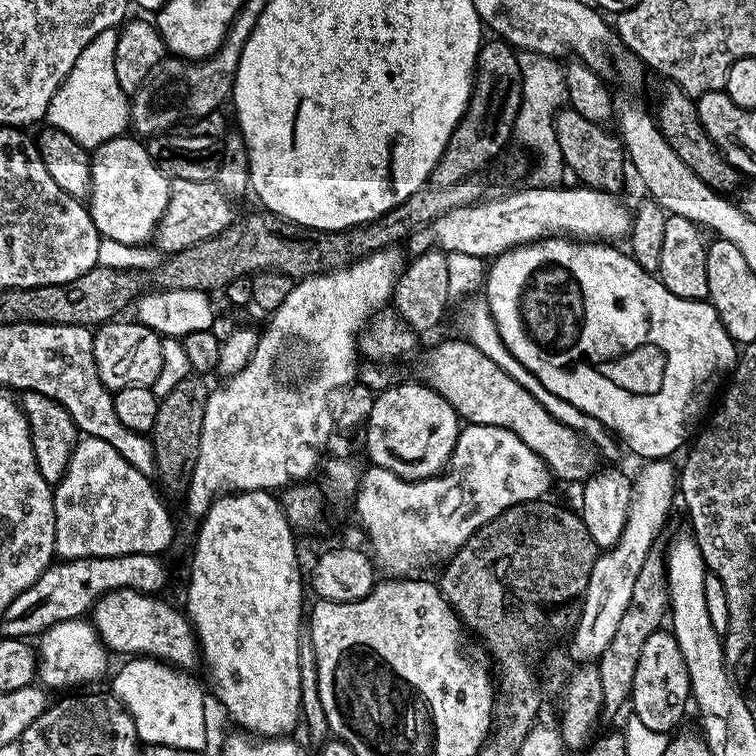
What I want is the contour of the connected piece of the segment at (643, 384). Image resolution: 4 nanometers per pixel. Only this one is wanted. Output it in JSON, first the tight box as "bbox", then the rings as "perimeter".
{"bbox":[482,236,738,461],"perimeter":[[[548,236],[532,244],[523,244],[491,261],[482,292],[506,350],[510,350],[510,354],[514,354],[514,358],[518,358],[518,362],[522,362],[522,366],[526,366],[526,370],[530,370],[530,374],[534,374],[534,378],[538,378],[538,382],[542,382],[542,386],[550,390],[550,394],[565,400],[577,413],[585,417],[593,416],[598,423],[605,424],[612,432],[617,432],[621,442],[634,455],[641,456],[641,461],[672,458],[680,447],[685,447],[684,436],[691,437],[697,431],[696,423],[704,411],[709,411],[708,403],[711,402],[712,395],[721,391],[726,377],[735,368],[738,345],[730,338],[730,334],[726,334],[712,303],[708,300],[687,300],[666,290],[659,275],[642,270],[642,266],[638,266],[638,262],[634,262],[627,251],[619,252],[616,248],[619,247],[608,242],[585,242],[567,236]]]}

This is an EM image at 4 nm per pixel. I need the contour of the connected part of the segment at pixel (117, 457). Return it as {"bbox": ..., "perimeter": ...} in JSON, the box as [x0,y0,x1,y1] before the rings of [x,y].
{"bbox":[52,436,172,560],"perimeter":[[[84,436],[77,439],[74,454],[66,466],[66,474],[55,484],[52,494],[54,518],[56,519],[56,556],[60,560],[77,560],[78,558],[86,558],[87,556],[164,554],[164,551],[172,544],[172,516],[168,513],[167,506],[160,501],[159,495],[161,496],[161,493],[158,491],[157,485],[149,477],[143,476],[138,470],[134,470],[134,466],[130,466],[130,462],[126,462],[126,458],[122,458],[122,454],[118,454],[118,450],[114,450],[114,446],[110,446],[110,442],[102,442],[93,436]]]}

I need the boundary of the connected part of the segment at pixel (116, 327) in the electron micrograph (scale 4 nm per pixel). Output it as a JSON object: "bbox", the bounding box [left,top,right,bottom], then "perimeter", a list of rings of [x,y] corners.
{"bbox":[94,318,162,390],"perimeter":[[[117,318],[95,329],[94,362],[98,366],[98,378],[109,390],[121,388],[151,388],[162,370],[162,337],[153,329],[137,323],[135,319]]]}

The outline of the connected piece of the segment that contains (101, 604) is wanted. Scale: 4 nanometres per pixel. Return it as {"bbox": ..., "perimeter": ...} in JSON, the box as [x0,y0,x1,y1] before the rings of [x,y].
{"bbox":[90,588,201,670],"perimeter":[[[123,588],[102,598],[90,613],[90,623],[109,653],[132,652],[136,658],[163,660],[181,670],[192,670],[201,663],[200,645],[196,643],[196,629],[183,611],[170,605],[160,605],[155,595]]]}

